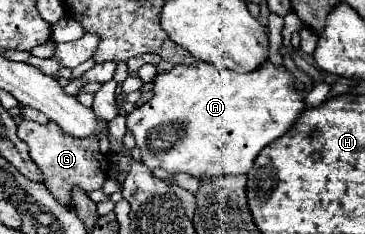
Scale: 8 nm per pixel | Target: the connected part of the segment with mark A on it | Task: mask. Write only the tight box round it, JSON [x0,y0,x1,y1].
[126,62,304,180]

